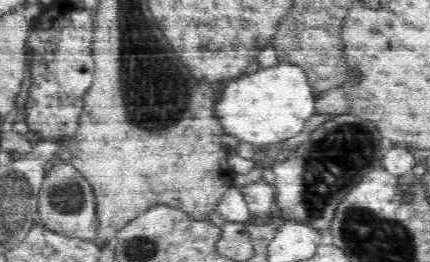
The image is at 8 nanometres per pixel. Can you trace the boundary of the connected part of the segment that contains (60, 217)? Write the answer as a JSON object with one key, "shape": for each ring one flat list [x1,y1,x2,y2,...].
{"shape":[[69,163,57,164,45,174,38,194,38,212,40,219,35,219,34,223,43,224,53,232,86,241,93,241,96,237,98,218,92,186]]}

